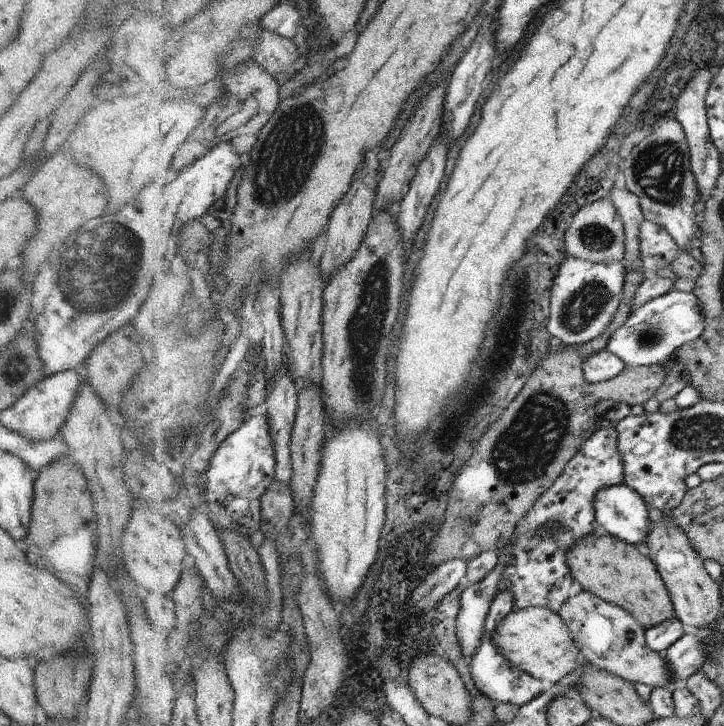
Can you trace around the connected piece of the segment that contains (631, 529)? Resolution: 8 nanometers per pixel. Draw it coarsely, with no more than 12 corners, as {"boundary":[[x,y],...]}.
{"boundary":[[624,483],[594,496],[601,531],[641,548],[645,497]]}

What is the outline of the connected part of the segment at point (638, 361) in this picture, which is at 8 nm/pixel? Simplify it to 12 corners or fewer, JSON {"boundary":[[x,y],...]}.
{"boundary":[[692,292],[642,304],[605,351],[629,366],[654,366],[706,325]]}

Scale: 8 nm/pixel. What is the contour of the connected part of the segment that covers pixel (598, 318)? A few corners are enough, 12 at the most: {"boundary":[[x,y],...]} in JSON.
{"boundary":[[566,256],[548,332],[566,345],[602,336],[621,307],[621,262]]}

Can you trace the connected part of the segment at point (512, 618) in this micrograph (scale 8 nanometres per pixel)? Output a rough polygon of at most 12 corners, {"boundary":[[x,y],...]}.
{"boundary":[[544,606],[512,608],[498,652],[546,691],[584,666],[569,625]]}

